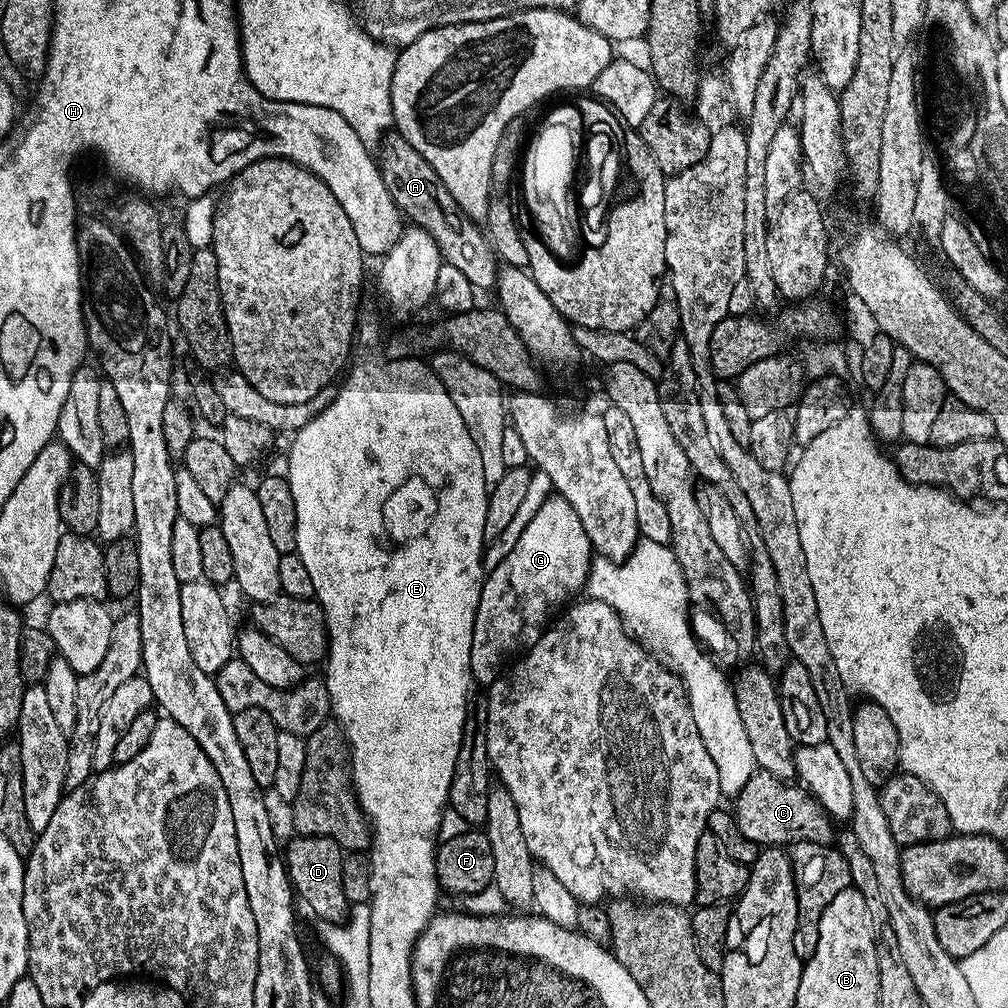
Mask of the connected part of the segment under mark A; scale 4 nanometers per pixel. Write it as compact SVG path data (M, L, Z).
M397 132L387 135L378 151L376 161L382 182L401 215L411 225L426 230L438 246L441 261L457 268L476 290L493 289L498 275L498 258L487 235L477 221L460 210L434 168Z

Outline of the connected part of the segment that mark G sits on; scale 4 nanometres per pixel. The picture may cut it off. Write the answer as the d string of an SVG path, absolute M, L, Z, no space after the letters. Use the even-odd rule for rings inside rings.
M559 494L549 495L548 499L542 502L534 518L526 522L526 530L522 530L522 534L515 537L511 544L512 549L493 568L491 565L490 571L485 575L478 610L474 618L470 666L473 681L477 685L480 683L481 686L493 684L513 657L535 646L538 638L544 633L544 629L549 627L553 617L573 599L571 596L579 588L581 591L587 585L588 572L592 568L594 559L592 543L586 530L582 530L582 522L578 514L574 514L574 506L570 506L570 502L566 502Z

